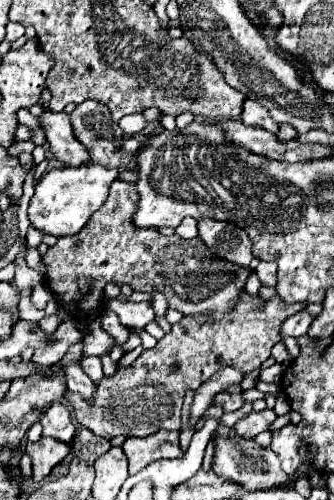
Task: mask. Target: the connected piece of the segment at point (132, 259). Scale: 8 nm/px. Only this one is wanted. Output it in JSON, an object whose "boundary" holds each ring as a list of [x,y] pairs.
{"boundary":[[[114,180],[110,186],[106,204],[102,204],[98,212],[94,212],[94,216],[90,218],[90,224],[86,224],[86,228],[82,228],[78,236],[58,238],[58,242],[52,248],[48,248],[48,252],[42,256],[44,264],[48,266],[48,272],[44,276],[48,282],[48,288],[58,294],[58,300],[70,312],[74,320],[88,320],[88,316],[100,310],[104,302],[102,290],[108,282],[116,282],[118,286],[130,284],[136,292],[160,290],[166,294],[168,306],[182,312],[184,316],[208,316],[212,320],[222,320],[222,316],[226,316],[226,312],[230,312],[234,304],[238,302],[240,292],[246,286],[246,280],[252,276],[252,270],[238,266],[230,260],[216,258],[206,248],[206,244],[202,244],[200,238],[184,240],[176,234],[160,236],[152,228],[148,230],[130,228],[130,214],[134,214],[136,202],[138,202],[138,192],[134,192],[134,184]]]}

